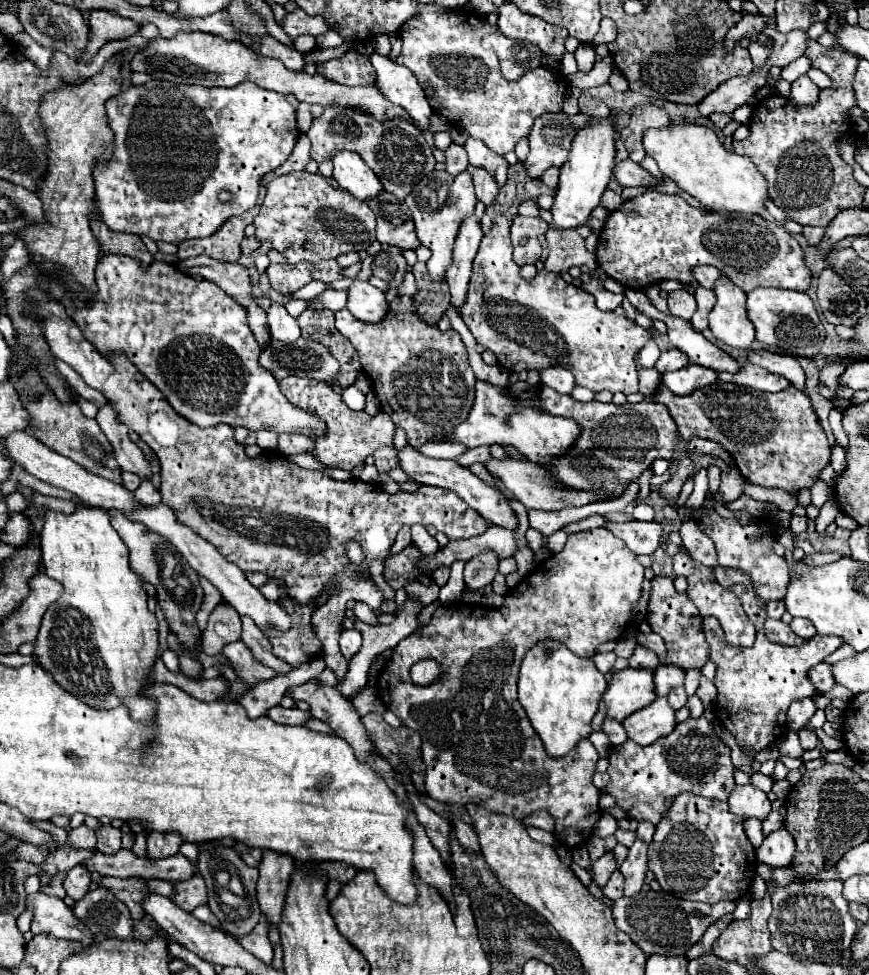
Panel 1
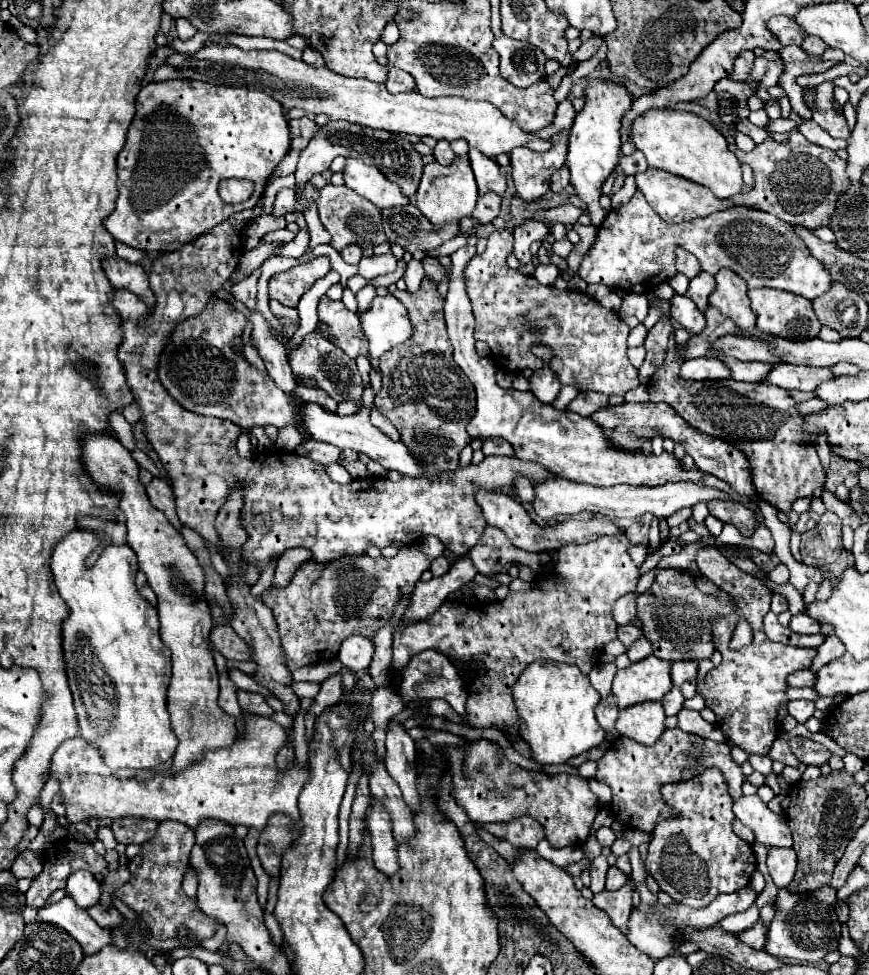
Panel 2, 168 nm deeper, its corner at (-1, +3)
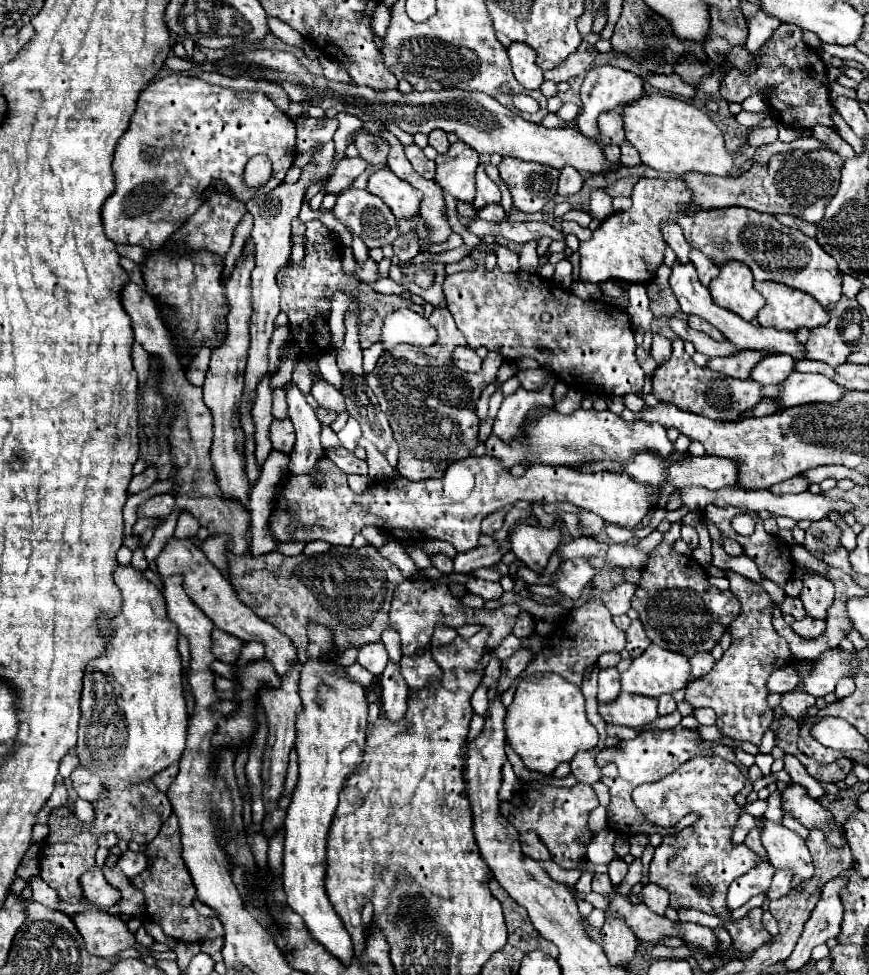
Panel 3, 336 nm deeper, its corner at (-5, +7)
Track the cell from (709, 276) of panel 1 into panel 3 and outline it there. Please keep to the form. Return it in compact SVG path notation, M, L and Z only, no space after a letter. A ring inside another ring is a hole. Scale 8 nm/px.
M663 223L661 225L661 233L663 233L663 239L665 243L675 251L677 259L679 261L689 261L689 251L691 251L691 245L685 241L683 233L681 233L681 227L677 223Z

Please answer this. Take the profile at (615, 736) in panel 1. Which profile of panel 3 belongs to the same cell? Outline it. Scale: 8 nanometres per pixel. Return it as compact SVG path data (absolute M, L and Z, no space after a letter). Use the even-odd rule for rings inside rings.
M599 669L599 701L615 701L615 697L621 691L619 683L619 671L613 669Z

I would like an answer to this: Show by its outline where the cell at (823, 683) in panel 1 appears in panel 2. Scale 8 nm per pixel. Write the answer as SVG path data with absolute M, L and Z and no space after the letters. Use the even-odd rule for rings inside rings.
M803 669L803 671L795 671L789 675L789 685L791 687L813 687L815 683L815 671L813 669Z

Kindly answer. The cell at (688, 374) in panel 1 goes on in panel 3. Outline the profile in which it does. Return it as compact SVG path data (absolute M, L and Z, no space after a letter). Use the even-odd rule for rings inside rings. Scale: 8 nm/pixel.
M743 349L729 357L711 357L709 369L719 371L723 375L731 375L735 379L749 379L751 369L767 355L771 355L771 349L759 349L759 351Z

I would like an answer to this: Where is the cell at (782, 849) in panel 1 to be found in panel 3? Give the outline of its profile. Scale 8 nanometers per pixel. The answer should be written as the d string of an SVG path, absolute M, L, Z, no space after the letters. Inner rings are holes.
M777 871L771 887L767 889L767 897L769 899L779 899L783 895L787 895L791 891L791 871Z

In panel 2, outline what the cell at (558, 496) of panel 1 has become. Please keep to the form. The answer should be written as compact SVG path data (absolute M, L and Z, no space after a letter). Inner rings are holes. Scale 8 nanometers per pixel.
M549 477L545 481L533 483L535 489L535 499L533 499L533 509L535 513L549 521L555 515L575 515L581 511L591 511L591 513L601 513L609 519L621 519L621 517L639 517L645 513L653 513L657 517L669 517L671 513L683 509L683 507L693 507L699 501L711 501L711 499L729 499L727 493L711 487L699 487L697 483L689 481L677 481L677 483L665 483L657 487L633 487L633 485L613 485L613 487L591 487L585 483L575 483L567 481L561 477Z

